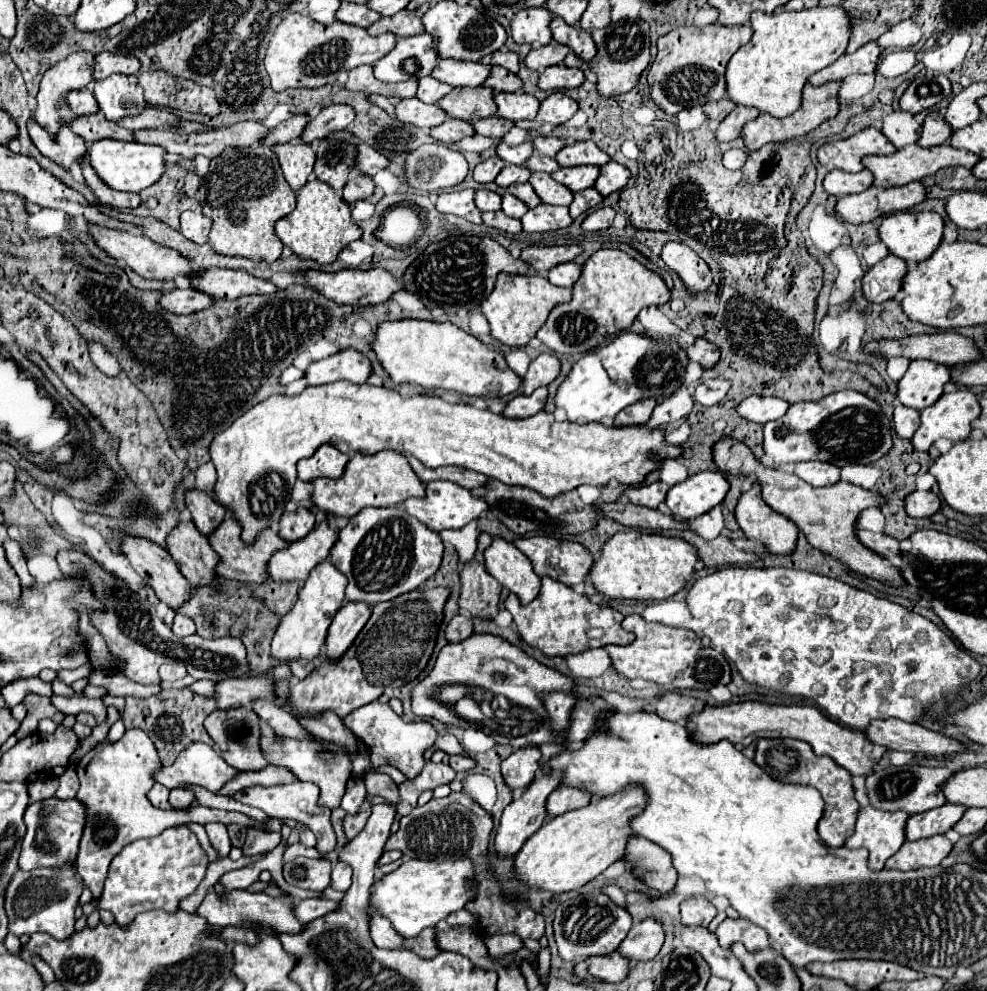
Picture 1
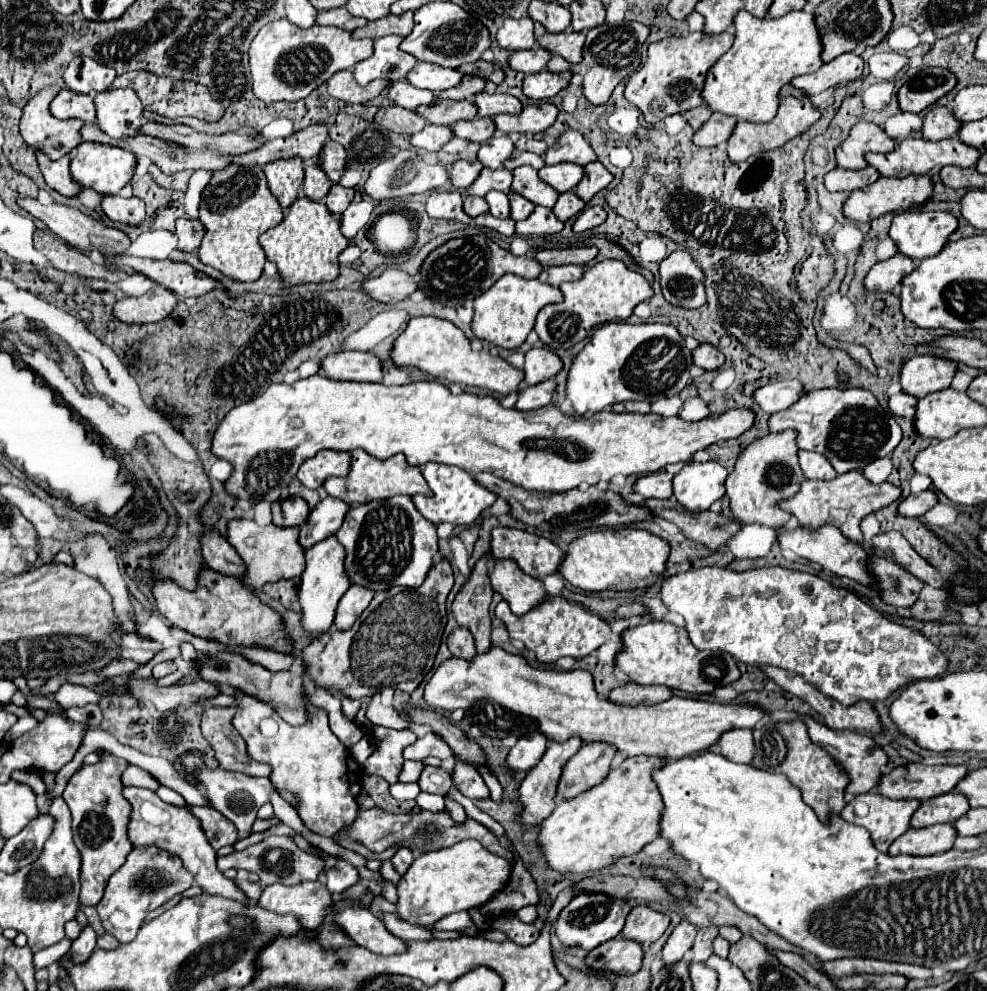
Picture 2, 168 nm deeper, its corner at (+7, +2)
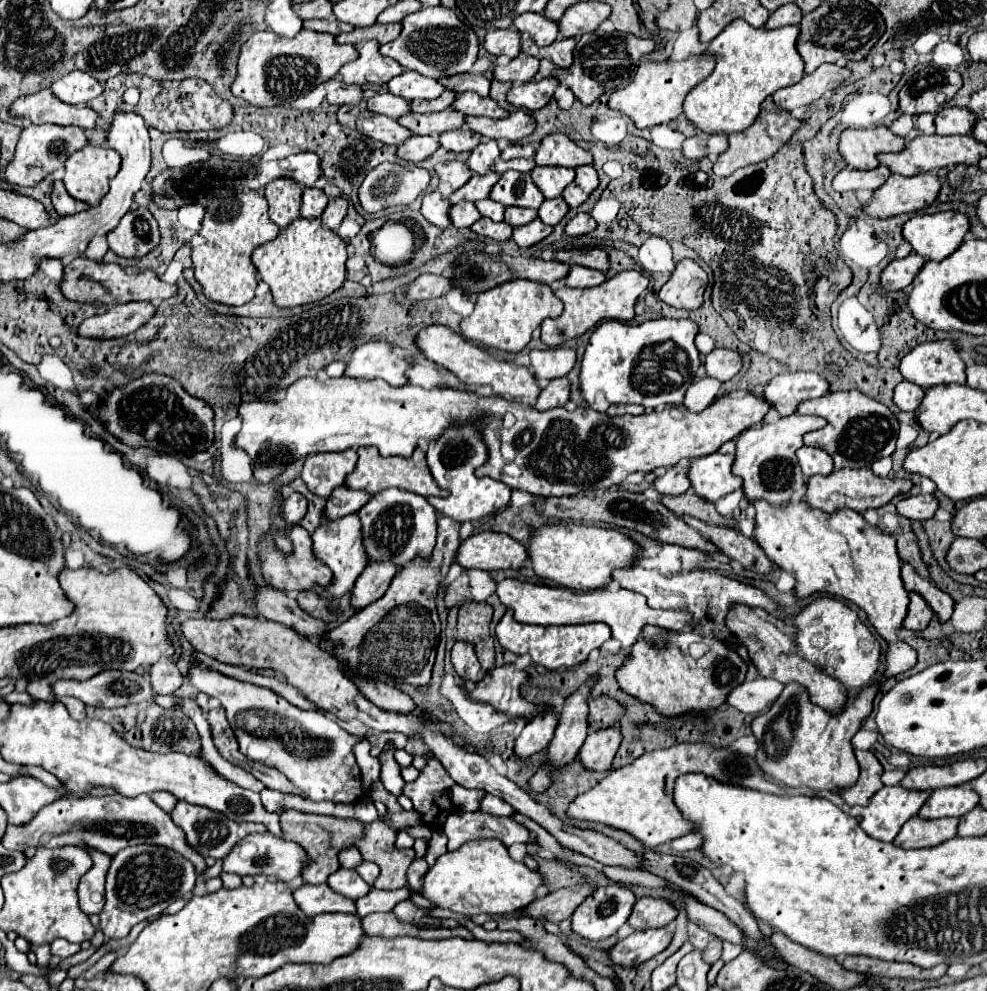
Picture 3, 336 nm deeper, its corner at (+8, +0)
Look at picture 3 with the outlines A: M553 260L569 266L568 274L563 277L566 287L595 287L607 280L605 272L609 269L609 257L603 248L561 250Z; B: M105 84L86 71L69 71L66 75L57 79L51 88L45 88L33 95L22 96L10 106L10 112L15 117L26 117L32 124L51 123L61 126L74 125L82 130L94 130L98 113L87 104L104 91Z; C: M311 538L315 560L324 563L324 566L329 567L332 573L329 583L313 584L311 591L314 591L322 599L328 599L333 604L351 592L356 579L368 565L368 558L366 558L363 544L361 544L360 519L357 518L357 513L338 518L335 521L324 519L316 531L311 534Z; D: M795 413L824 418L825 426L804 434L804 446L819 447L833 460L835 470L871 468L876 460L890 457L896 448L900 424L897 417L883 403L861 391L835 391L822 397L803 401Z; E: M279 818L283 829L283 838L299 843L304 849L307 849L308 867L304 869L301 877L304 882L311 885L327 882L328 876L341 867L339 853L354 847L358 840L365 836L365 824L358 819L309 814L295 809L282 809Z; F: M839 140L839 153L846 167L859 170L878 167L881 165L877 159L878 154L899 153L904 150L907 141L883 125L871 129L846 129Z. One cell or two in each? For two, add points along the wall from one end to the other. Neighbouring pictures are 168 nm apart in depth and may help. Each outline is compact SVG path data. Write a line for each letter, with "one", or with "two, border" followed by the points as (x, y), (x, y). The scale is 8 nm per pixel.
A: two, border (569, 266), (579, 264), (604, 272)
B: two, border (51, 88), (51, 91), (63, 102), (78, 105), (86, 104)
C: one
D: one
E: one
F: one

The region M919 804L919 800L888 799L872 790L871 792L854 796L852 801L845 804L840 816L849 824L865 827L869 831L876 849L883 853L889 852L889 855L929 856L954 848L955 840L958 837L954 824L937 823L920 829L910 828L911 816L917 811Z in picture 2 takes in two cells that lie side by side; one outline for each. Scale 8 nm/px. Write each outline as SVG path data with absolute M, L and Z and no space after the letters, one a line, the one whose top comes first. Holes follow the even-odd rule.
M875 790L871 792L854 796L852 801L845 804L841 811L841 818L849 824L855 824L865 827L871 836L871 840L879 851L887 853L891 843L904 835L907 829L910 829L910 819L913 813L919 808L919 800L894 800L881 796Z
M937 823L920 829L910 828L889 846L889 855L929 856L954 848L958 837L954 824Z

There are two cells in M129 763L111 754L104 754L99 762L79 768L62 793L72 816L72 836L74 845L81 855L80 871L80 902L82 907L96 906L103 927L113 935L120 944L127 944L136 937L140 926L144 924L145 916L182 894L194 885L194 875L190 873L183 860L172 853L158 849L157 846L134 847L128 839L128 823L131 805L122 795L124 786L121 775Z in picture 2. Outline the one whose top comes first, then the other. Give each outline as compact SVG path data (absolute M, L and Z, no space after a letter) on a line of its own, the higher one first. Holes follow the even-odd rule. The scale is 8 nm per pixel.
M104 754L99 762L79 768L62 793L72 816L74 845L81 855L80 902L82 907L97 906L101 901L111 874L125 864L132 844L128 839L131 805L122 795L121 775L129 763L111 754Z
M157 846L131 848L125 864L111 874L104 895L96 906L103 927L120 944L127 944L136 937L145 916L182 894L194 885L194 875L190 873L183 860L172 853L158 849Z

